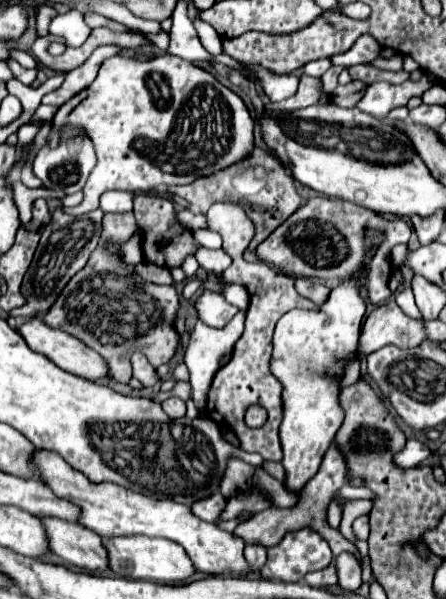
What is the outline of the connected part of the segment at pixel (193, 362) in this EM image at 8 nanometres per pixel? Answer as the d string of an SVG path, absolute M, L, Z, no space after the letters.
M233 318L223 329L211 329L209 326L204 325L202 321L196 321L196 327L190 335L188 347L186 347L186 355L184 355L184 363L190 371L190 385L192 385L192 401L198 409L206 407L206 395L212 383L212 377L218 371L218 359L224 353L230 353L234 343L241 337L244 331L245 318Z

